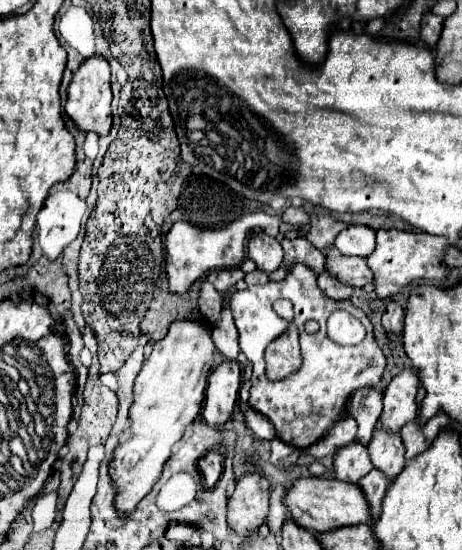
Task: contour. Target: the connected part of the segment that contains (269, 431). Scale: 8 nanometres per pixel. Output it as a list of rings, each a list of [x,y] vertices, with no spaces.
[[[246,411],[246,413],[244,413],[244,419],[246,419],[246,425],[252,429],[252,433],[254,433],[258,439],[272,439],[272,437],[276,435],[272,423],[270,423],[264,415],[260,415],[260,413],[256,413],[256,411]]]

